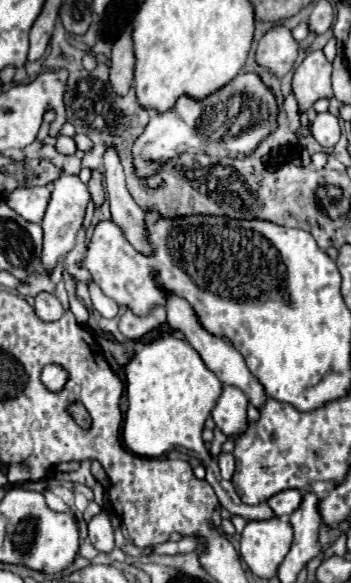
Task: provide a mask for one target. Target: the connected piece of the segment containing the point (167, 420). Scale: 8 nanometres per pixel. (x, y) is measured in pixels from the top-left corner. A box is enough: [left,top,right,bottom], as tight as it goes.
[124,334,274,522]

